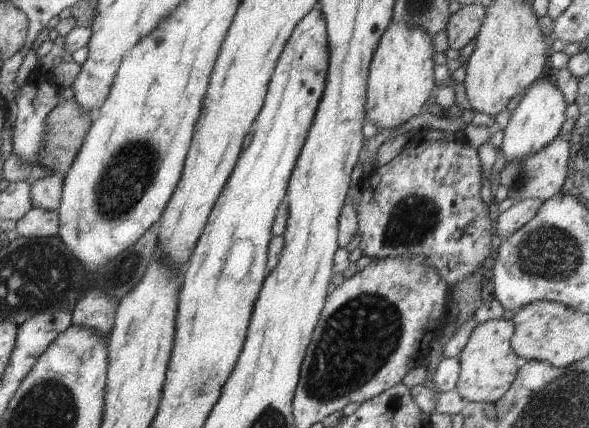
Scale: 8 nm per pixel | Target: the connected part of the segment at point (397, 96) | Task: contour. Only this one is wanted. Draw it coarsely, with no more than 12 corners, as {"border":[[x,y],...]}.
{"border":[[388,25],[374,51],[366,122],[392,130],[435,88],[431,36]]}

